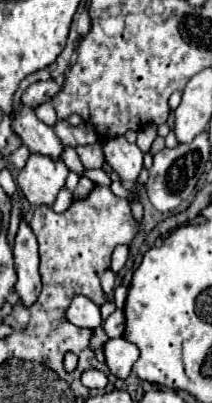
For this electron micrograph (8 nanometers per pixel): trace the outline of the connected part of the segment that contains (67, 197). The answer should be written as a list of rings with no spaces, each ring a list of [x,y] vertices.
[[[63,187],[63,189],[59,191],[59,197],[57,197],[55,205],[53,205],[53,211],[55,211],[55,213],[63,213],[71,203],[73,203],[73,195],[71,195],[71,191],[67,191],[67,189]]]

